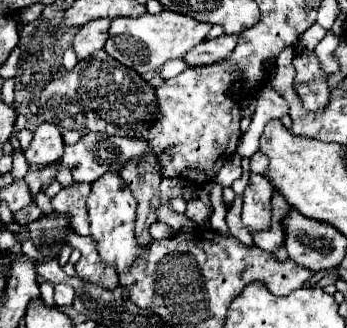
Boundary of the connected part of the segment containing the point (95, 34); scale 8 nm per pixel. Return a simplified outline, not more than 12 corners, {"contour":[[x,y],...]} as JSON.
{"contour":[[96,19],[74,37],[78,59],[104,49],[110,19]]}

